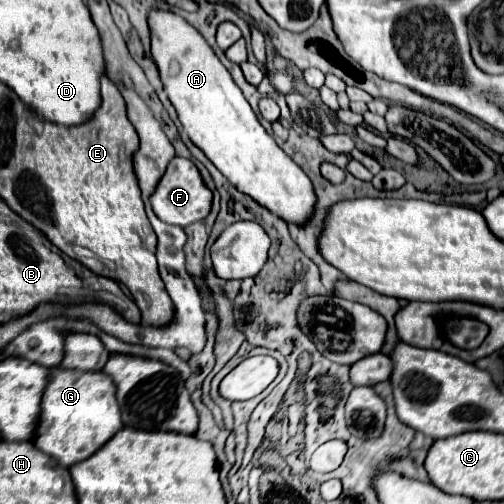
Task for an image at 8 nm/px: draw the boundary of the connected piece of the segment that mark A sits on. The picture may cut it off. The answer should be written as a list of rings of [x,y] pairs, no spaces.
[[[150,12],[150,28],[152,56],[160,80],[190,140],[240,192],[248,194],[282,220],[294,224],[306,222],[316,202],[308,176],[304,176],[274,138],[266,134],[230,72],[220,64],[206,40],[172,12]]]

